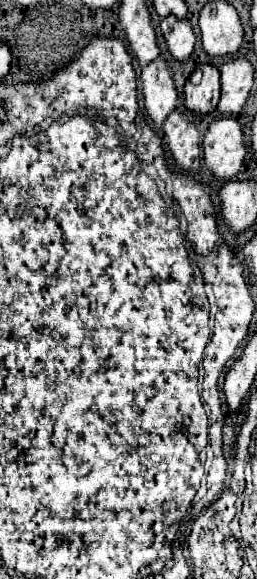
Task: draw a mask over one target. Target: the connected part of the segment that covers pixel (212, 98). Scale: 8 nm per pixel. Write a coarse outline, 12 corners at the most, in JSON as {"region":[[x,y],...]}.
{"region":[[199,64],[199,84],[185,84],[185,106],[211,114],[219,100],[219,70]]}

